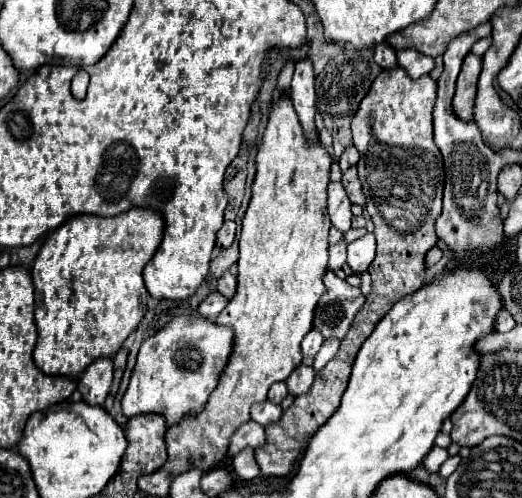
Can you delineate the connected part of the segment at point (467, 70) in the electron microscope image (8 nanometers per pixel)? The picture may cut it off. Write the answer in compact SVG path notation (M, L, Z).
M468 54L464 58L458 82L456 82L456 94L452 100L452 108L460 120L472 120L472 106L476 96L476 82L482 70L482 58L476 54Z

